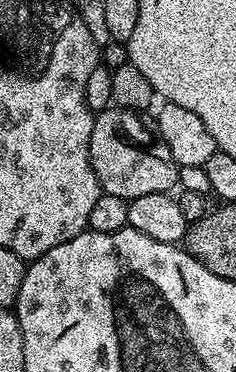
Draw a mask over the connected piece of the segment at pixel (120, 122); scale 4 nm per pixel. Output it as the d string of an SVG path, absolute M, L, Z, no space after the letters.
M109 106L95 117L92 123L92 162L96 170L96 175L100 177L101 189L107 195L117 196L129 202L142 198L142 194L162 194L171 193L172 187L177 187L180 179L181 169L171 156L171 150L155 139L147 140L140 136L136 140L136 120L131 111L121 110L116 106Z

